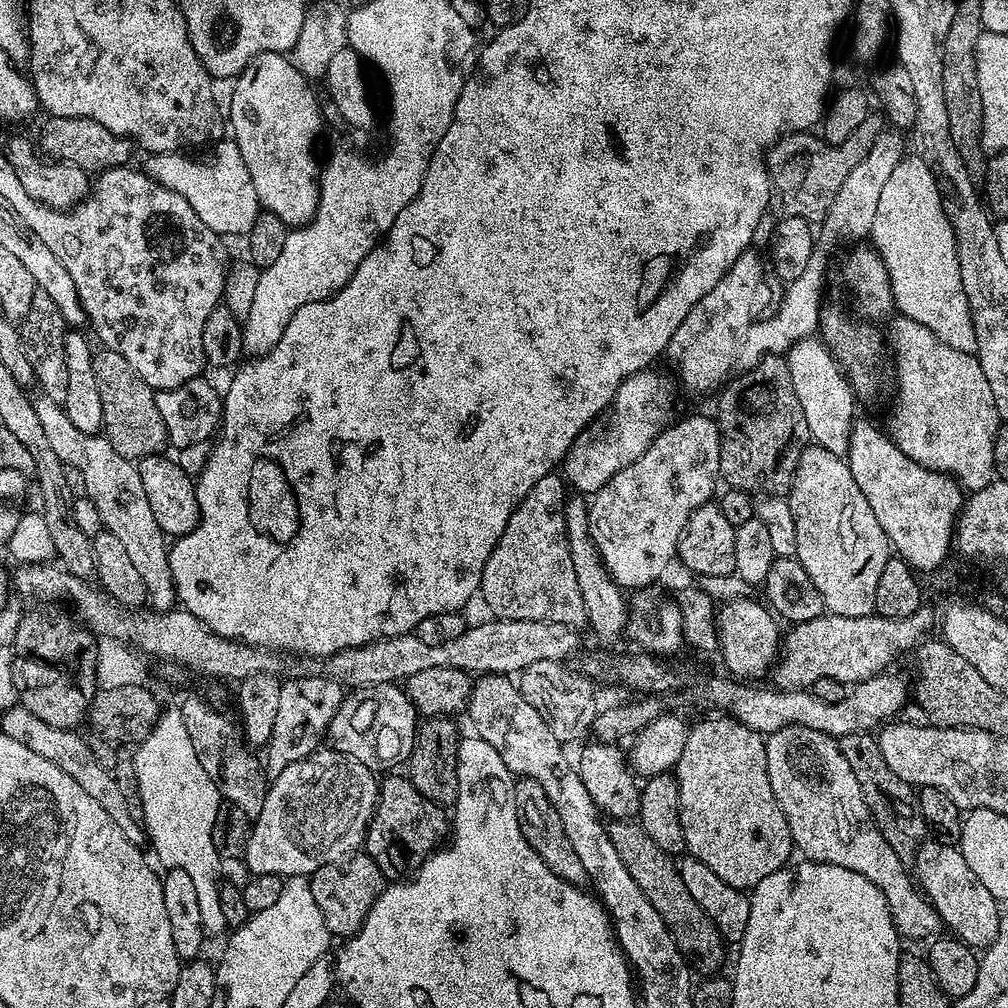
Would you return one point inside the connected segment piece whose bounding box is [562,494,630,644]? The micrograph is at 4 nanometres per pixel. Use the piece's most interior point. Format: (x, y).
(603, 600)

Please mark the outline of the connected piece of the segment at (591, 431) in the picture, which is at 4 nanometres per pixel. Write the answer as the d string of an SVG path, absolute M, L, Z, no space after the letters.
M652 371L635 372L626 378L607 408L574 438L562 461L562 476L571 487L572 484L576 487L573 489L577 493L594 494L602 490L618 470L626 470L626 466L638 462L673 419L672 384L662 373Z

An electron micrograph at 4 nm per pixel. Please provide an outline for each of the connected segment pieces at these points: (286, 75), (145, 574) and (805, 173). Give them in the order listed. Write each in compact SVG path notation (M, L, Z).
M263 52L258 54L247 64L240 75L235 77L232 88L232 101L229 102L228 108L226 104L226 120L232 123L231 139L236 141L238 150L242 150L242 162L246 162L246 170L250 170L250 182L254 182L254 190L260 199L260 206L263 211L274 214L282 223L288 225L289 229L303 228L304 225L314 218L316 207L320 201L320 181L318 179L318 164L316 168L316 139L322 132L321 117L319 112L319 103L316 100L316 92L310 81L303 76L293 66L291 59L287 55L278 52Z
M43 394L37 395L34 403L38 422L46 433L54 454L58 454L65 465L74 466L82 474L83 481L86 482L85 496L90 498L90 502L94 502L94 506L98 506L98 514L106 531L122 542L130 562L138 569L146 586L147 603L158 612L175 609L178 601L168 561L170 544L150 510L139 467L133 461L122 458L122 454L118 454L118 450L110 446L107 436L82 434L82 430L78 430L78 426L74 426L74 422L66 418L63 404L54 402Z
M869 114L861 124L853 127L839 143L831 143L827 139L819 140L811 131L790 132L781 136L766 153L768 177L772 183L773 209L777 208L781 217L793 216L804 218L809 222L823 221L830 210L834 198L838 198L838 190L842 190L842 182L846 182L850 170L862 162L874 146L876 137L885 131L886 120L883 115Z

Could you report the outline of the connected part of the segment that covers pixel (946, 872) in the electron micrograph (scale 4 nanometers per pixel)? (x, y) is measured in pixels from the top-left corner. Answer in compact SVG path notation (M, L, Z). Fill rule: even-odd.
M935 838L925 839L917 850L914 876L940 915L943 927L949 928L955 939L973 950L983 950L992 945L994 938L998 938L1001 905L992 897L990 890L978 882L978 874L970 870L956 844L943 844Z

